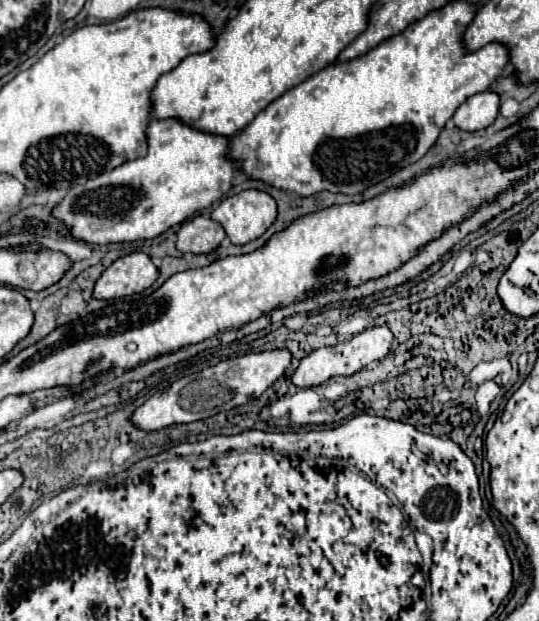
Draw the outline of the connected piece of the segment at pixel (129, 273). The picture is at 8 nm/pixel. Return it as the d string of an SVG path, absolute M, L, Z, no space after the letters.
M132 252L112 262L98 278L94 298L122 298L150 288L158 278L158 268L144 252Z

